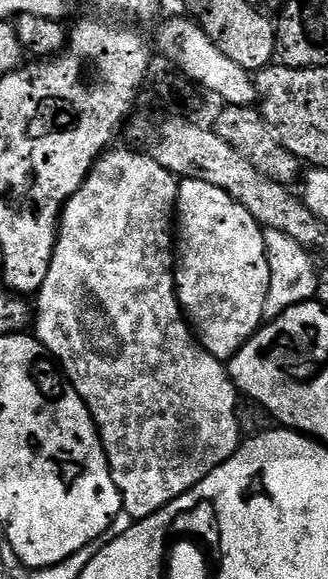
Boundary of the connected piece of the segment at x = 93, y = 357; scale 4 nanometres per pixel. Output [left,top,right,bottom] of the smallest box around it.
[33,149,241,520]

